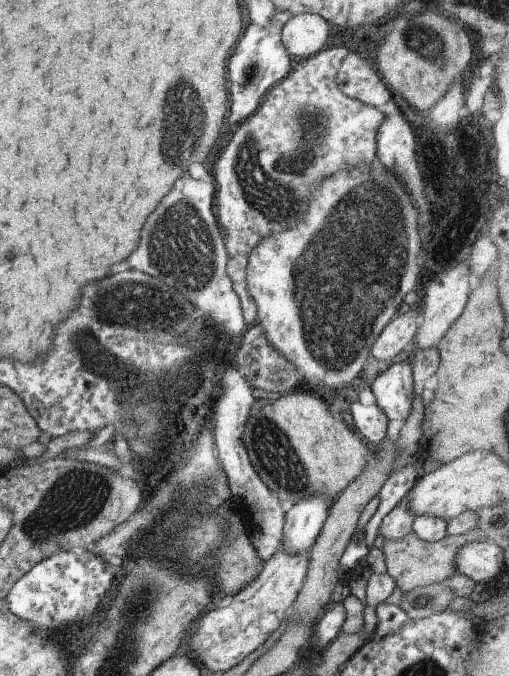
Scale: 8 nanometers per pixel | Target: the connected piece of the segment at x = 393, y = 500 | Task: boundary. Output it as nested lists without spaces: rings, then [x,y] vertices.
[[[408,464],[388,475],[379,489],[378,506],[364,526],[365,544],[371,547],[381,518],[387,514],[413,487],[418,479],[414,464]]]

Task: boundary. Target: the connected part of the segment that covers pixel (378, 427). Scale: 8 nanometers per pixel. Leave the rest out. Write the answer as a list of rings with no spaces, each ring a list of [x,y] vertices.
[[[358,401],[350,405],[350,415],[353,419],[353,426],[361,438],[365,438],[369,444],[381,444],[386,438],[388,418],[385,413],[376,405],[363,405]]]

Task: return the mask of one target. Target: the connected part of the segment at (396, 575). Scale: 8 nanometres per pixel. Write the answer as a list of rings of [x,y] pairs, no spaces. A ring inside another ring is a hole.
[[[475,527],[460,535],[450,535],[436,541],[421,540],[412,530],[403,538],[384,540],[381,552],[384,556],[386,573],[396,584],[396,596],[403,596],[413,588],[446,582],[455,574],[454,556],[457,549],[466,542],[485,541],[485,534]]]

